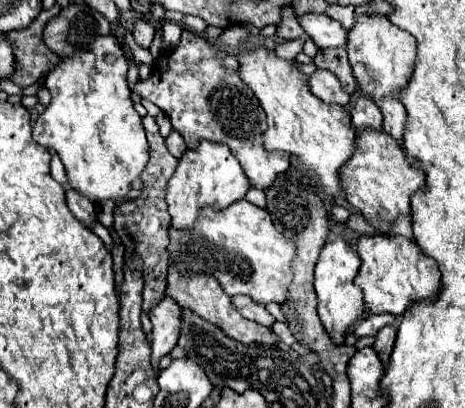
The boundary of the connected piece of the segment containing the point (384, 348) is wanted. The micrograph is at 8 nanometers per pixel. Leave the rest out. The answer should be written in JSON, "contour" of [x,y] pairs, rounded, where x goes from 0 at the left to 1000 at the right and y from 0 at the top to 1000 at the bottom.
{"contour":[[[845,797],[824,801],[824,806],[806,821],[802,855],[811,860],[811,870],[815,870],[815,880],[824,885],[824,895],[832,895],[832,890],[837,890],[837,870],[841,870],[841,860],[845,860],[849,821],[854,821],[854,806],[849,806]]]}

